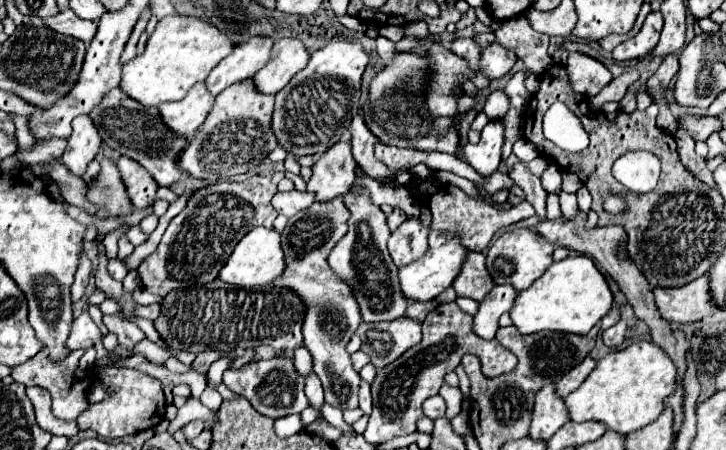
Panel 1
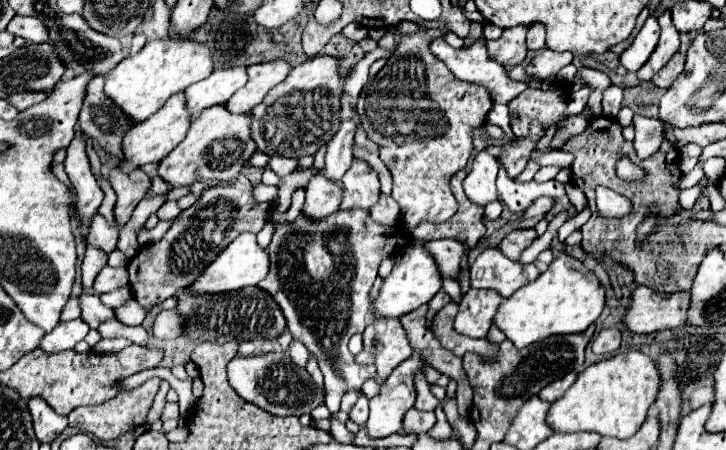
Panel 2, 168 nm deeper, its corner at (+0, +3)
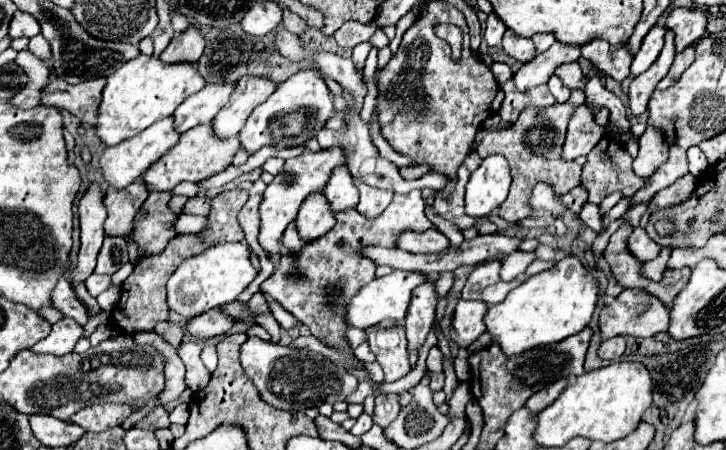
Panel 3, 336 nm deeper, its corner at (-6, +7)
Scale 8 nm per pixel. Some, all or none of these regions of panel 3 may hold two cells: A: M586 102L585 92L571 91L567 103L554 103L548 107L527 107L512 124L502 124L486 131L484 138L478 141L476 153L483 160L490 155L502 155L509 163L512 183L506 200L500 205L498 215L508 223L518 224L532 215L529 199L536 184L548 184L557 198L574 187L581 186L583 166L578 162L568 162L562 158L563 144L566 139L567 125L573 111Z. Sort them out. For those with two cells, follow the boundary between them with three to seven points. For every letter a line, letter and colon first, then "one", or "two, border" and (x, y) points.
A: one

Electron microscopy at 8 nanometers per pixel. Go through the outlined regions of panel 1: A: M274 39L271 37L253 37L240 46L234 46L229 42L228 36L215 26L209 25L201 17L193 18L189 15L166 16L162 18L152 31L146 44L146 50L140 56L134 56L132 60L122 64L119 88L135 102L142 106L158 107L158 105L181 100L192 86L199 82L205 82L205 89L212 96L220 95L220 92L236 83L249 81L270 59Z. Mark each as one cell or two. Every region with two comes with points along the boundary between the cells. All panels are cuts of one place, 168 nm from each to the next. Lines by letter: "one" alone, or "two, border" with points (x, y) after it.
A: two, border (235, 46), (209, 72), (205, 77), (205, 81)

